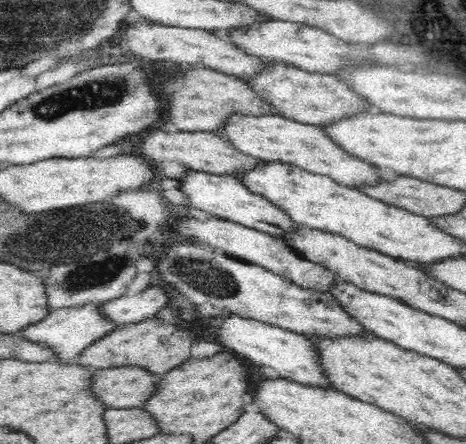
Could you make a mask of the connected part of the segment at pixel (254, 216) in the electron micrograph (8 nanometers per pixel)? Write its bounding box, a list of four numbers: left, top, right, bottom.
[180,169,305,238]

